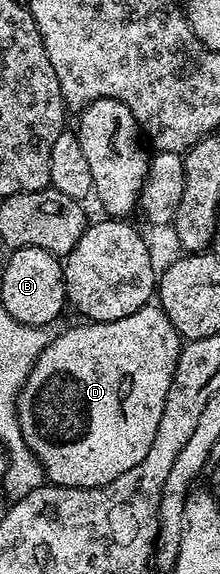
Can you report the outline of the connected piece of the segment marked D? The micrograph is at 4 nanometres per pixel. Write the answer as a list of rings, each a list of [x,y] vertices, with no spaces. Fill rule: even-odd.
[[[157,305],[141,307],[136,313],[128,313],[128,317],[120,317],[116,321],[108,321],[107,323],[82,321],[79,327],[70,327],[67,331],[60,332],[59,335],[57,332],[51,338],[50,344],[44,349],[44,353],[40,353],[40,357],[32,365],[30,376],[20,389],[16,413],[18,414],[20,433],[24,433],[24,441],[28,445],[28,449],[40,461],[42,471],[53,486],[103,487],[112,481],[116,481],[116,477],[128,473],[128,469],[140,465],[140,461],[144,461],[148,449],[152,449],[152,441],[156,437],[160,417],[164,413],[164,401],[168,397],[168,389],[172,385],[176,361],[183,346],[182,336],[178,334],[178,330],[172,325],[172,321],[168,321],[168,317]]]

